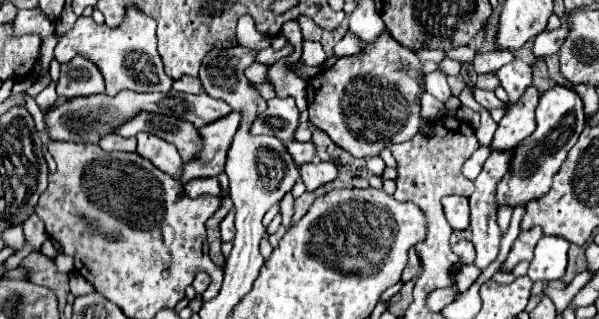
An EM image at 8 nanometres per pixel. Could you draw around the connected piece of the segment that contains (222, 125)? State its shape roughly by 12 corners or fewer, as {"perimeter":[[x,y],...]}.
{"perimeter":[[242,114],[200,128],[202,154],[184,166],[182,184],[224,172]]}

